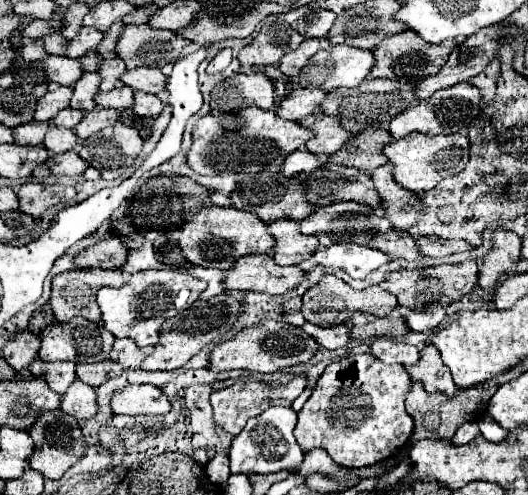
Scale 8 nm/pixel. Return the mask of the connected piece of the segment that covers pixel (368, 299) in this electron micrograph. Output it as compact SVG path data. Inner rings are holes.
M325 275L315 287L311 287L305 295L303 295L303 307L301 313L303 317L319 327L331 327L331 325L341 325L345 323L353 313L371 313L375 317L385 317L387 313L391 313L397 307L397 297L391 295L389 291L385 291L383 287L375 285L363 291L353 289L351 285L347 285L343 279L335 277L335 275Z

